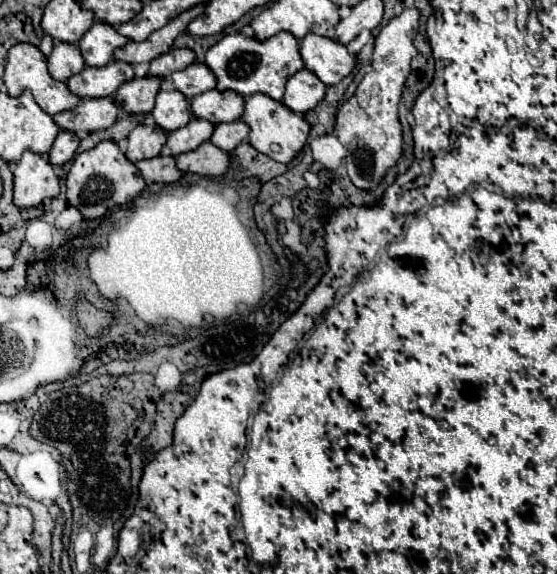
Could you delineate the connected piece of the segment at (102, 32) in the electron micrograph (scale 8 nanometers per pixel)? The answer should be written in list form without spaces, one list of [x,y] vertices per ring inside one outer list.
[[[96,21],[80,39],[80,49],[88,65],[102,67],[112,61],[114,49],[128,43],[128,37],[120,35],[112,25]]]

